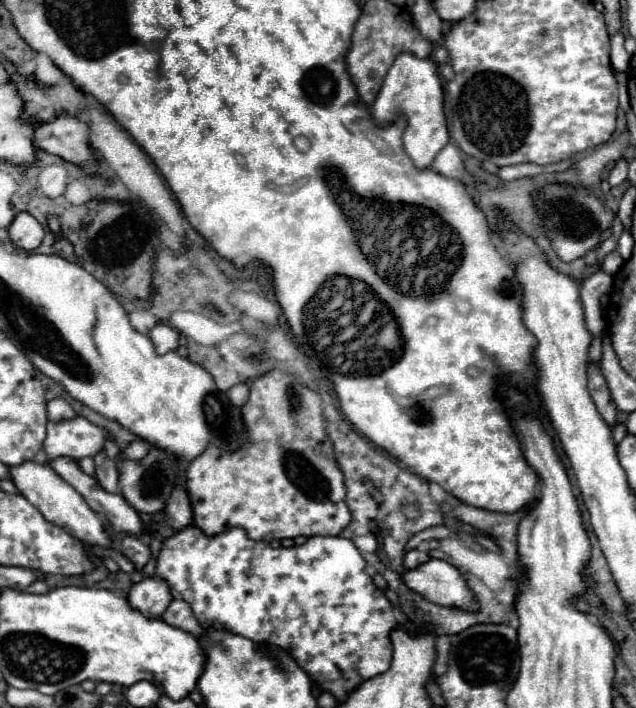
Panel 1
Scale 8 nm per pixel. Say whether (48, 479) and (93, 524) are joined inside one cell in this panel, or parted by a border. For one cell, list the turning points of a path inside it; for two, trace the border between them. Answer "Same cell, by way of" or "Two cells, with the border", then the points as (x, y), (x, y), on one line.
Same cell, by way of (82, 526)

